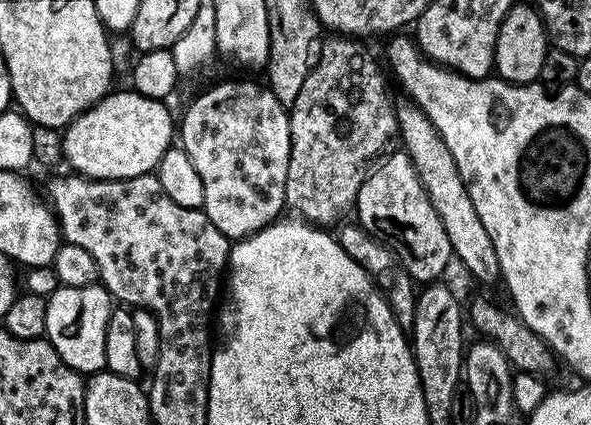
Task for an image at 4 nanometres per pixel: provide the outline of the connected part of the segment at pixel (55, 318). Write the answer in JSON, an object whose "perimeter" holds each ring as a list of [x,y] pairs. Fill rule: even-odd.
{"perimeter":[[[63,286],[48,295],[45,303],[44,337],[59,352],[72,370],[82,376],[92,376],[105,370],[107,324],[111,313],[111,295],[104,286]]]}

